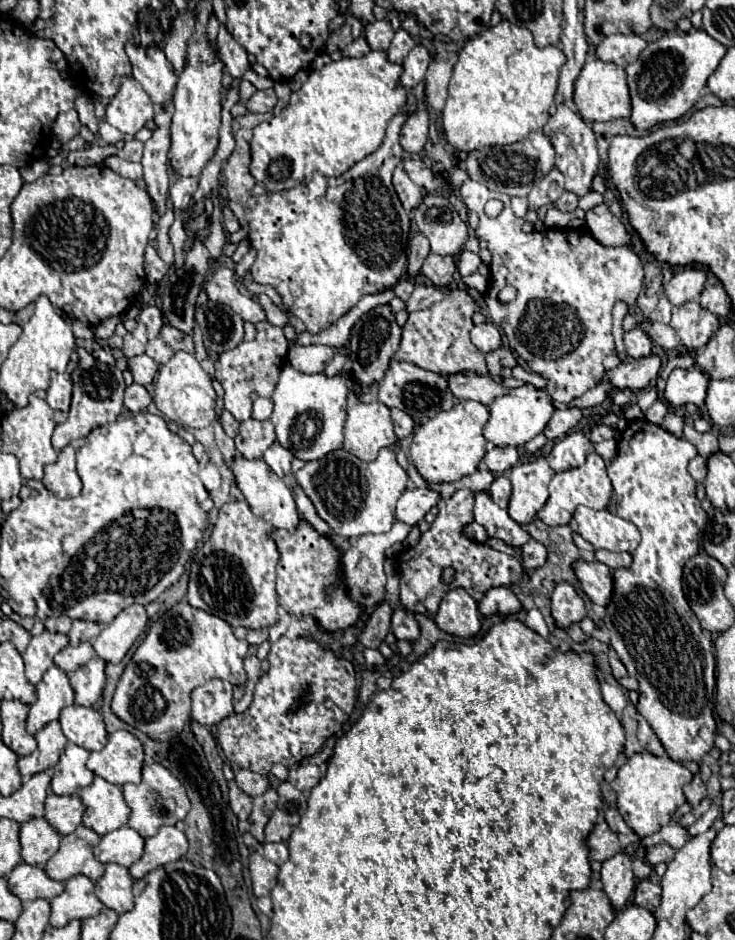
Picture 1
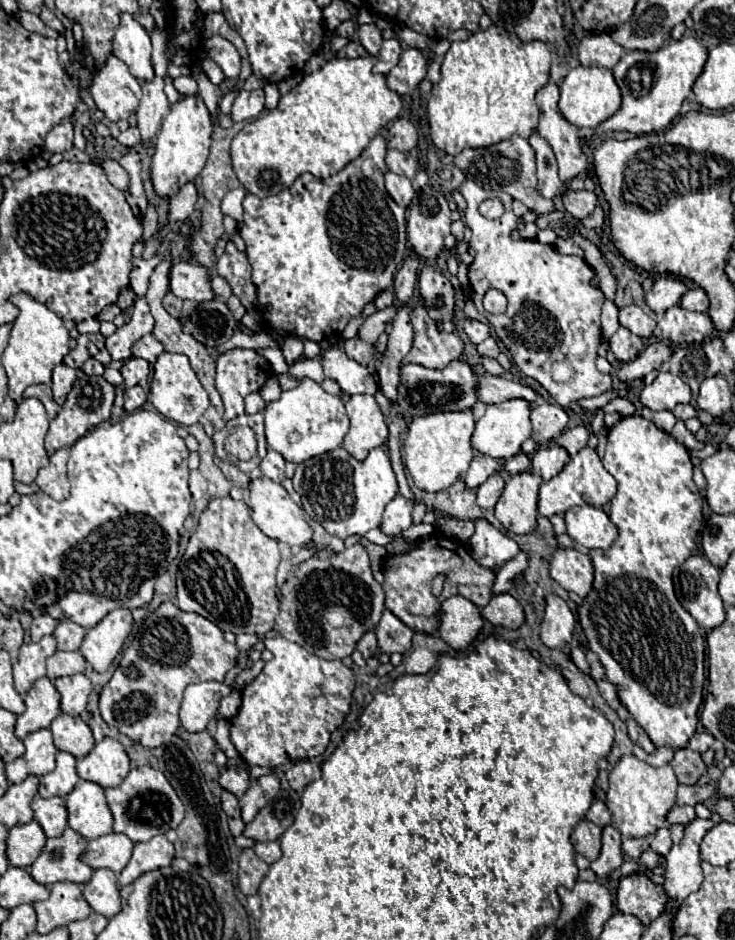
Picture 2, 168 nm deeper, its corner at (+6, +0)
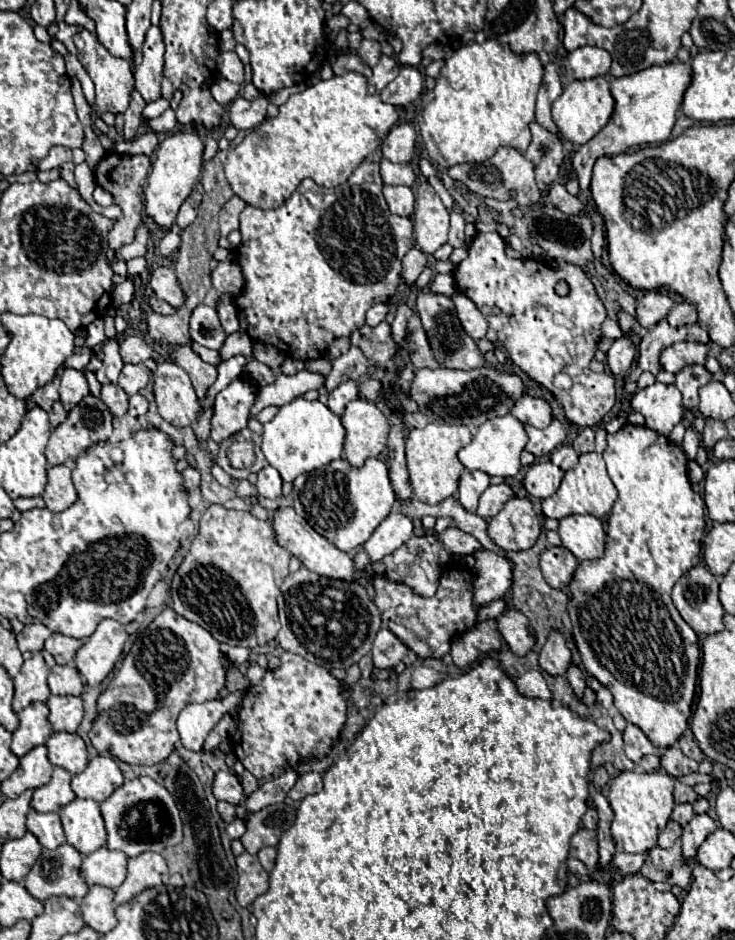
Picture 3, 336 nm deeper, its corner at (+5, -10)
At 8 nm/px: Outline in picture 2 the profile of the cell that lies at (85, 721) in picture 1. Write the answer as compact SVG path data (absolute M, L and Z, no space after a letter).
M61 713L51 723L51 733L53 733L55 747L59 751L71 753L77 759L85 757L93 749L93 745L95 745L91 729L89 729L89 725L81 717L71 717L71 715Z

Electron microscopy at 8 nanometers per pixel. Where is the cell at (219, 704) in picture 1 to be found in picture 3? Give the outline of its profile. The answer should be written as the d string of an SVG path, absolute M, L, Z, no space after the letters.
M235 691L228 697L204 703L190 703L178 715L178 731L186 749L202 751L204 739L224 713L234 713L241 706L243 693Z

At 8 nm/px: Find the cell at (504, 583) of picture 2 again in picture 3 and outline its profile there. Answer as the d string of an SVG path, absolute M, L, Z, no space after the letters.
M496 599L496 601L492 601L492 603L488 603L486 607L482 607L480 611L478 611L478 619L476 621L486 621L486 619L496 619L502 611L504 611L504 607L506 607L506 603L504 603L504 599Z

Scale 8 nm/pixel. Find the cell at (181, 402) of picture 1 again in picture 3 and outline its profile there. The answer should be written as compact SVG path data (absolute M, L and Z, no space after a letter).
M172 361L154 371L154 397L160 417L174 427L190 427L202 409L188 373Z

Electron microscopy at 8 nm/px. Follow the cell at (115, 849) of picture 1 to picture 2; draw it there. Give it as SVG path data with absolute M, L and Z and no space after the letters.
M107 833L87 843L81 861L85 861L85 865L89 865L91 869L103 867L119 875L121 869L129 863L131 851L133 851L133 843L129 837L121 833Z

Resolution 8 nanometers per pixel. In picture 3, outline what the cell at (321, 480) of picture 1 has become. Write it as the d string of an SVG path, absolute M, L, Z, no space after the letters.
M346 459L332 461L324 467L324 473L302 473L294 479L292 501L298 515L302 515L310 527L326 537L340 551L354 551L364 545L374 529L390 515L396 501L388 467L380 459L368 459L360 469L350 467Z

